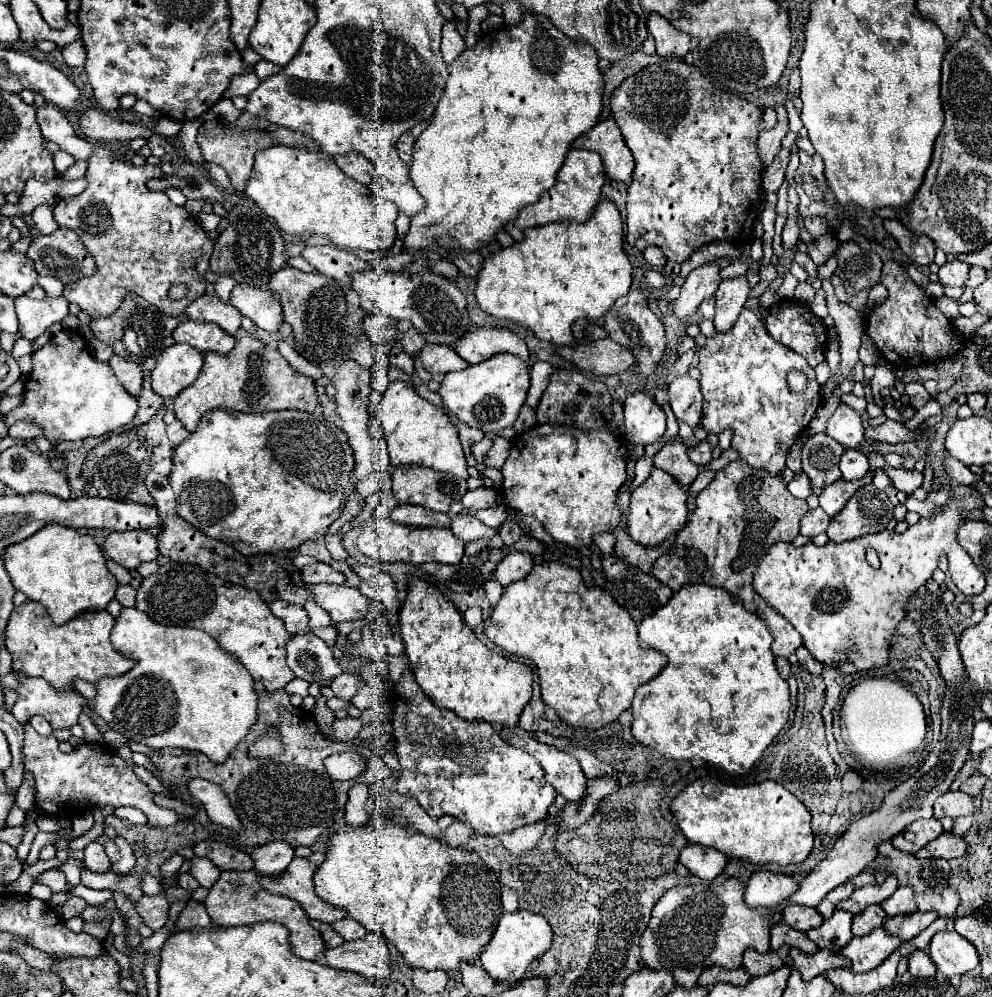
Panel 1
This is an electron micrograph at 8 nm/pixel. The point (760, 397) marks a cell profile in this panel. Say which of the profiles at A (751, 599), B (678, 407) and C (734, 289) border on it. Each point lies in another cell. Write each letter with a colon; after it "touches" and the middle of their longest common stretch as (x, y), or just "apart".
A: touches (758, 469)
B: touches (702, 401)
C: touches (734, 323)

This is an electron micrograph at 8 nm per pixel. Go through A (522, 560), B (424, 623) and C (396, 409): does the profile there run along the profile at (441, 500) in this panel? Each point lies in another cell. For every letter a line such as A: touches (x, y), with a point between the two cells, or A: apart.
A: apart
B: apart
C: touches (431, 469)

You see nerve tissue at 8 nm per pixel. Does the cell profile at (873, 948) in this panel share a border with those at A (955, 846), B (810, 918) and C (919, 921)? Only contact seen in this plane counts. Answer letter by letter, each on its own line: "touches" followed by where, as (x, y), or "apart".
A: apart
B: apart
C: touches (890, 934)

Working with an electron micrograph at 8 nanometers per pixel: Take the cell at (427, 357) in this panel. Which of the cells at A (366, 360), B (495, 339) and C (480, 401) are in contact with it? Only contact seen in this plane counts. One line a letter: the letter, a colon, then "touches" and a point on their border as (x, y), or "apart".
A: apart
B: touches (460, 355)
C: touches (457, 370)

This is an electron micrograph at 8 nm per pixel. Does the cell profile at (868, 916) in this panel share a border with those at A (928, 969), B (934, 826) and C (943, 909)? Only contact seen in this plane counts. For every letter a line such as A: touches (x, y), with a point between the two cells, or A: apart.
A: apart
B: apart
C: apart

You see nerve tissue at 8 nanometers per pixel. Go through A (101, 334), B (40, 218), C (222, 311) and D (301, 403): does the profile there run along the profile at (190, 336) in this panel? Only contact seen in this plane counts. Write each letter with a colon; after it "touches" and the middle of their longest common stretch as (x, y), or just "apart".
A: touches (176, 326)
B: apart
C: touches (214, 324)
D: touches (221, 354)

